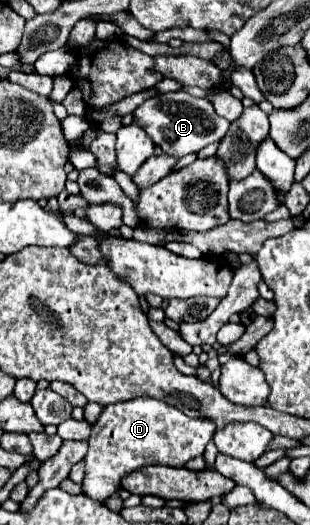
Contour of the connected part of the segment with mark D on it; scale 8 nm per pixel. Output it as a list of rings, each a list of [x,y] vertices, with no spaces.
[[[138,398],[108,404],[100,418],[92,424],[90,448],[84,456],[86,474],[82,480],[84,496],[94,502],[104,502],[122,488],[122,478],[146,466],[164,464],[182,468],[196,456],[204,454],[206,444],[214,436],[214,424],[208,420],[192,420],[174,406],[154,398]]]

